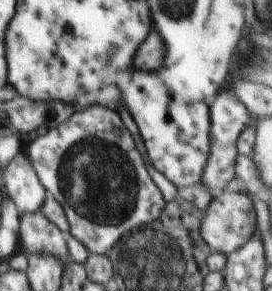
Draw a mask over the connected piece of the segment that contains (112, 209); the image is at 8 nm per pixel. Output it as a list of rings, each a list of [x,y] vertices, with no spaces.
[[[93,104],[81,112],[72,112],[63,124],[36,137],[25,149],[35,172],[46,187],[47,196],[54,196],[65,211],[71,236],[77,238],[89,254],[105,255],[125,232],[159,220],[165,210],[163,195],[149,175],[129,130],[123,126],[119,114],[109,108]]]

